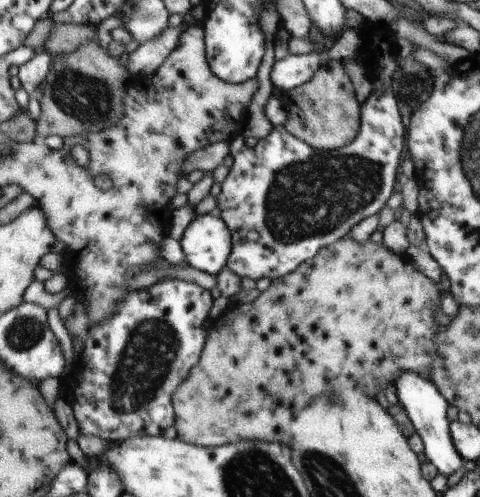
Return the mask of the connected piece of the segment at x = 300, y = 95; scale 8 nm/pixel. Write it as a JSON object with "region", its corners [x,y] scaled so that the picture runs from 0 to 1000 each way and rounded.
{"region":[[[681,121],[638,169],[598,185],[602,239],[594,258],[625,282],[663,302],[706,302],[731,290],[746,272],[748,209],[740,201],[731,157],[710,121]]]}

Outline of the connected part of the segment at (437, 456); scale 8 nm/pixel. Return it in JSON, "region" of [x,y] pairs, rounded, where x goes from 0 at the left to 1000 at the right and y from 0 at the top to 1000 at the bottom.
{"region":[[[860,748],[831,757],[817,775],[823,779],[829,813],[844,825],[865,871],[873,877],[881,897],[879,909],[894,932],[910,946],[910,954],[929,960],[944,954],[963,938],[965,926],[946,901],[946,889],[940,887],[938,849],[929,841],[933,817],[929,807],[915,795],[896,765],[885,765]]]}

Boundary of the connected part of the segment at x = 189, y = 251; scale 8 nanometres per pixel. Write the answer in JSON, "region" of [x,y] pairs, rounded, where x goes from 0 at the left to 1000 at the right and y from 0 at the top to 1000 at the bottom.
{"region":[[[454,431],[406,433],[373,485],[392,533],[452,557],[485,507],[479,455]]]}

